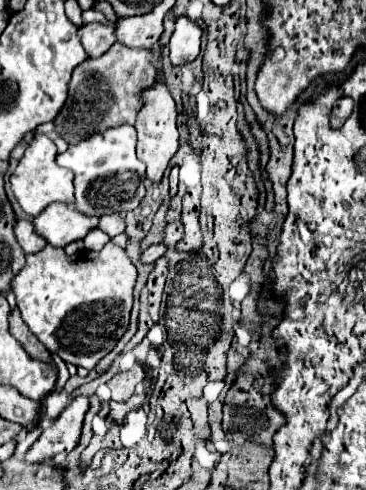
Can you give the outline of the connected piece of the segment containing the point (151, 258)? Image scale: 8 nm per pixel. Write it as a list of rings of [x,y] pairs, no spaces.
[[[154,244],[154,246],[150,246],[148,250],[144,250],[144,252],[140,254],[140,262],[142,262],[142,264],[152,264],[152,262],[156,262],[164,252],[166,252],[166,246],[164,246],[164,244]]]

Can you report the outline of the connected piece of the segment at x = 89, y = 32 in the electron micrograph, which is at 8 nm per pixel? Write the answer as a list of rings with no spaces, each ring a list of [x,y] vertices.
[[[84,24],[82,28],[78,28],[78,38],[86,50],[88,56],[96,58],[102,56],[116,40],[114,40],[114,28],[106,26],[106,24]]]

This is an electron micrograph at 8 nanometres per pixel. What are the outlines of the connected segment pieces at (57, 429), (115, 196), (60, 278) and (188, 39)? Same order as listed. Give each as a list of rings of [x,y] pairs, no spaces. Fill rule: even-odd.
[[[78,396],[64,408],[60,418],[42,432],[42,436],[26,452],[26,464],[42,464],[58,454],[68,454],[80,438],[82,420],[88,410],[88,398]]]
[[[134,126],[110,128],[104,134],[94,134],[78,144],[70,144],[64,154],[56,156],[56,164],[74,172],[76,210],[86,216],[120,214],[138,208],[144,198],[144,164],[136,156]]]
[[[108,242],[100,252],[82,250],[74,256],[66,256],[64,248],[54,248],[46,244],[40,252],[26,256],[26,266],[16,274],[10,284],[10,292],[16,294],[18,310],[28,324],[28,328],[38,336],[38,340],[64,362],[92,370],[124,336],[128,328],[128,318],[132,310],[132,288],[136,282],[136,266],[128,260],[126,252]]]
[[[188,18],[176,20],[176,30],[170,38],[170,62],[172,66],[180,66],[192,62],[200,52],[200,36],[202,30]]]

